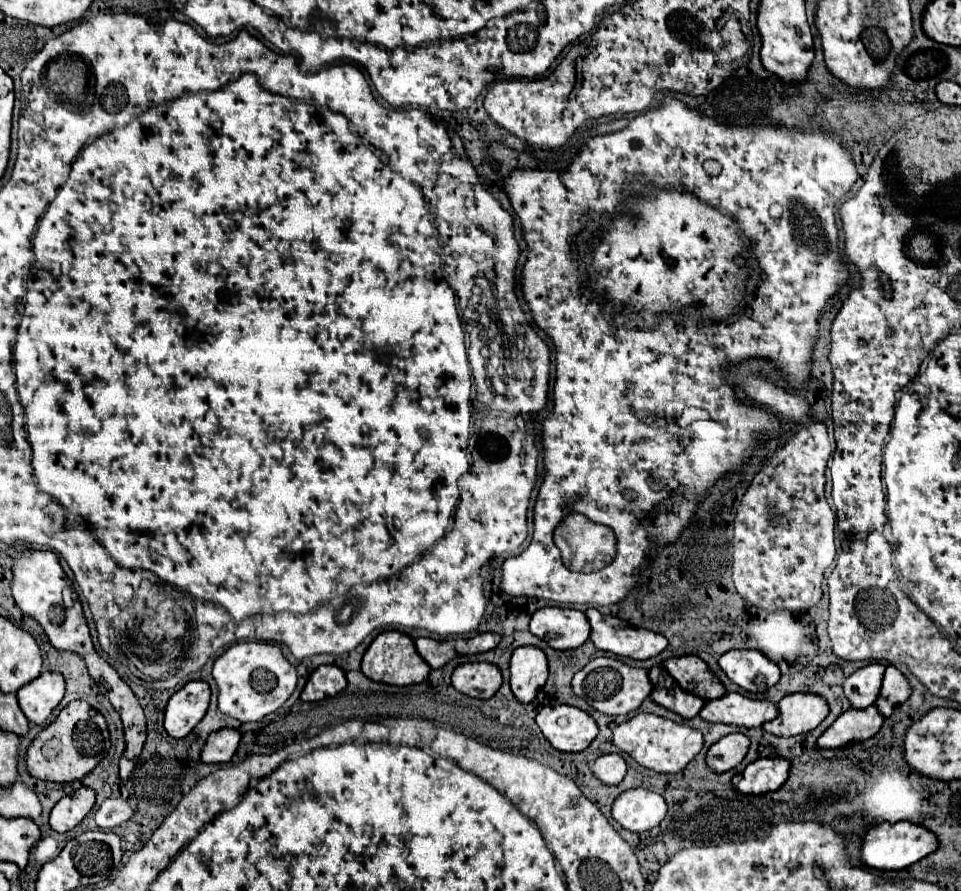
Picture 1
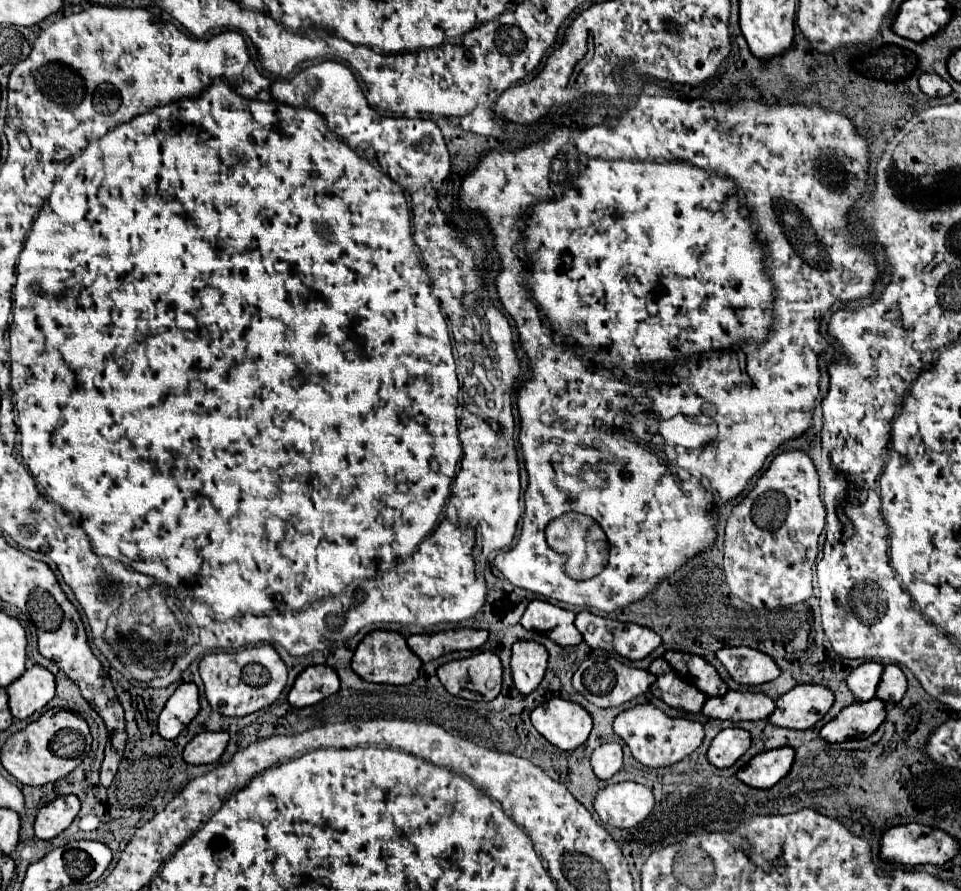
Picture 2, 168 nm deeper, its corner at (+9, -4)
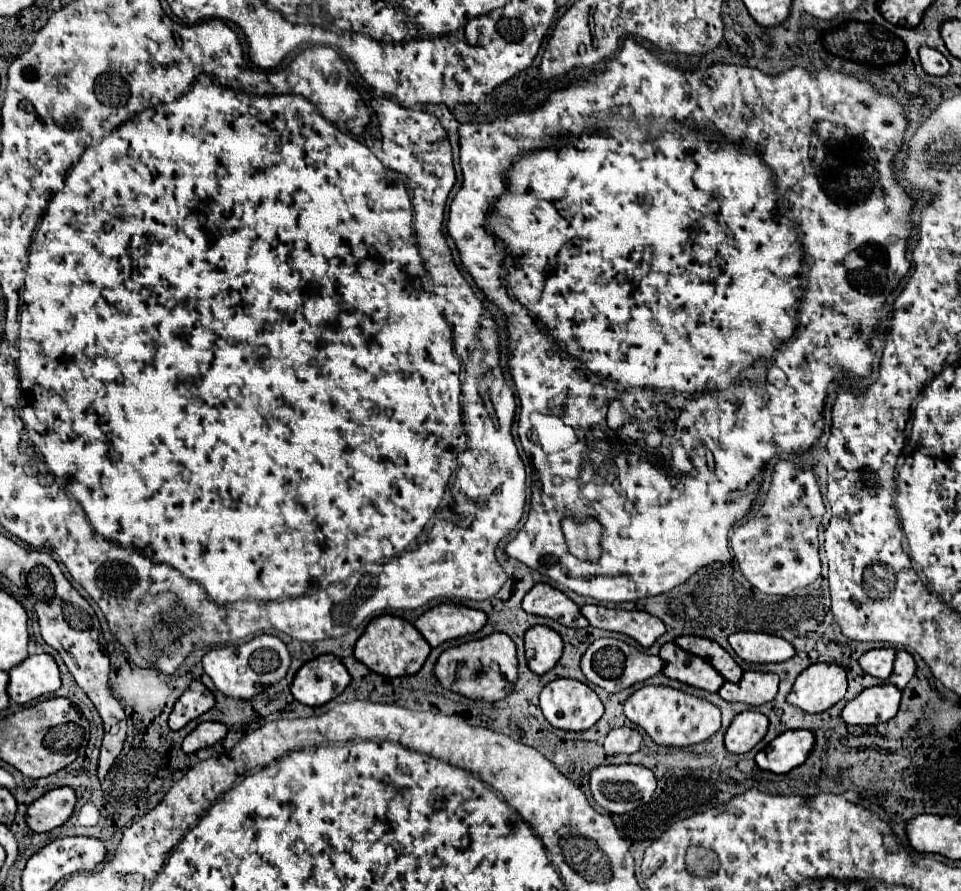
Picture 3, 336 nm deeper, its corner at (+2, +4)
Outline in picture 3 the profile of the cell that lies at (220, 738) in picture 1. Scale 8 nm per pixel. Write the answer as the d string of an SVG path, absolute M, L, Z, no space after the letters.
M200 722L182 742L182 750L186 754L192 754L200 748L208 748L214 746L216 742L220 742L226 736L228 728L220 722Z

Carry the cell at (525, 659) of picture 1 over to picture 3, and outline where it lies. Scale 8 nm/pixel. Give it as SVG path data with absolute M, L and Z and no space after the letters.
M532 626L526 632L524 642L526 642L526 660L534 674L544 674L552 670L564 650L560 634L548 626Z

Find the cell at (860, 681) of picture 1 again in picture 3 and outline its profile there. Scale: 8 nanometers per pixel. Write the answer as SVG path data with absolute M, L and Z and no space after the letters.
M874 648L874 650L868 650L866 654L862 654L858 662L860 662L862 670L868 670L870 676L886 680L892 674L894 654L896 654L894 648Z

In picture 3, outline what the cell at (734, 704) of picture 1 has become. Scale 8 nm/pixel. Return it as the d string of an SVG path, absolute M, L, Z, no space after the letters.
M744 672L740 682L724 682L718 694L728 702L744 702L760 706L770 702L778 692L778 676L772 672Z

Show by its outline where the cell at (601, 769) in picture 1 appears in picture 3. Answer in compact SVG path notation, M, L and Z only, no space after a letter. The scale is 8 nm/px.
M614 728L604 740L604 748L608 756L620 754L620 752L634 754L640 750L640 744L642 744L642 736L634 728Z

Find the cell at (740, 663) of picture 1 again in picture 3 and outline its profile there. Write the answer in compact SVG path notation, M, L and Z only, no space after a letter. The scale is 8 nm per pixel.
M734 632L728 642L746 662L784 662L796 654L790 642L764 632Z

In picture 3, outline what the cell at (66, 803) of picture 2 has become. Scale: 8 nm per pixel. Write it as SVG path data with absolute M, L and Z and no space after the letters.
M62 786L46 792L26 808L26 824L34 832L50 832L62 826L76 804L76 794L72 788Z

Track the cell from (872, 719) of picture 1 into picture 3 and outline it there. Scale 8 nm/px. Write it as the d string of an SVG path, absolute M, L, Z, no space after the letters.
M892 684L870 686L852 698L844 710L842 718L848 724L880 724L896 716L900 706L900 690Z

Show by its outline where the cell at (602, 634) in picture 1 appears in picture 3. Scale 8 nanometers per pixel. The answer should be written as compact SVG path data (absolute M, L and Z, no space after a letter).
M590 604L582 606L580 612L592 626L626 634L644 648L652 646L656 638L660 638L666 632L666 626L664 622L660 622L660 618L640 610L616 610Z

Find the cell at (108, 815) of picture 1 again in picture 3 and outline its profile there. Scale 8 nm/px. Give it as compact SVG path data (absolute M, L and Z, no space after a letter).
M86 802L86 804L78 810L78 820L76 820L76 824L78 824L78 826L94 826L94 824L98 822L98 818L100 818L98 808L96 808L92 802Z

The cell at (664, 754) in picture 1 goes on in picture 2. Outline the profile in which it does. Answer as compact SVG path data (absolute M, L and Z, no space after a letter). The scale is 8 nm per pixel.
M651 704L633 706L621 712L613 722L615 734L629 746L633 758L649 768L671 766L701 746L703 740L703 726L699 722L687 718L669 718L659 708Z

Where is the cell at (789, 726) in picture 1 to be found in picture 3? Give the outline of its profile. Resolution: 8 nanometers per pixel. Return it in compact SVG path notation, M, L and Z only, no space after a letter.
M816 662L800 672L788 702L806 712L824 712L846 694L846 672L832 662Z

